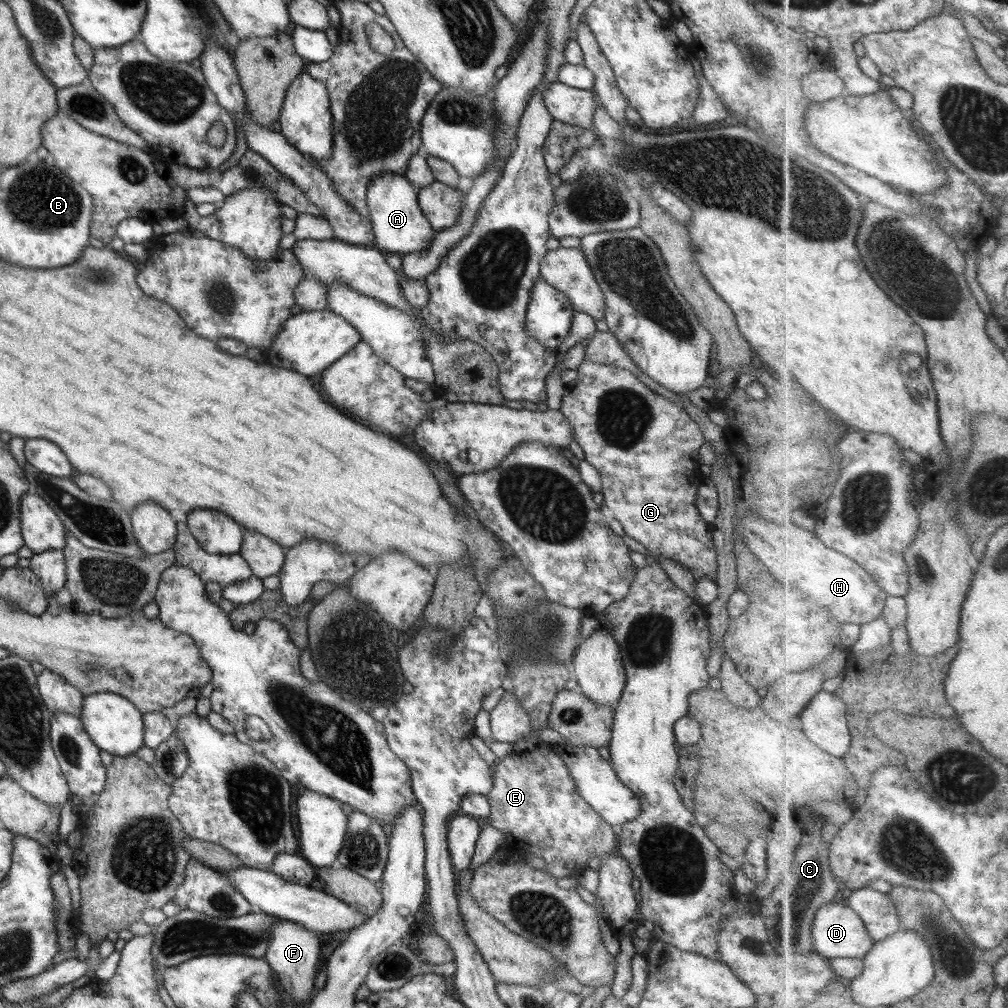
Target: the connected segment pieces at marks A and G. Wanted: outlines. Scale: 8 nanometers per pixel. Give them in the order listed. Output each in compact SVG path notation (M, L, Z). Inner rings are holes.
M378 174L370 181L367 206L374 233L374 247L386 255L412 254L426 250L434 240L435 230L420 210L417 188L404 174Z
M588 361L582 362L576 369L578 376L568 384L566 390L570 390L570 394L566 394L566 398L562 398L562 410L559 411L566 416L574 429L573 435L575 441L582 447L587 460L600 473L602 481L602 493L604 502L611 512L614 512L616 520L619 520L625 530L626 535L643 544L648 550L654 554L669 558L677 563L687 566L690 570L699 568L706 578L714 579L717 571L717 554L715 551L713 534L710 523L706 522L702 515L695 507L697 497L697 488L707 479L700 474L700 465L698 461L699 448L705 440L705 436L699 427L699 424L685 411L684 407L676 406L674 402L652 392L652 390L638 380L638 377L628 370L618 368L612 365L592 363Z

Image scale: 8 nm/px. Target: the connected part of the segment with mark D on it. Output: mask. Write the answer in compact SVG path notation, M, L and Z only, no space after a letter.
M834 901L822 906L817 912L813 932L815 938L815 952L822 954L830 960L836 958L862 958L874 950L876 942L870 934L869 926L862 915L850 905Z

